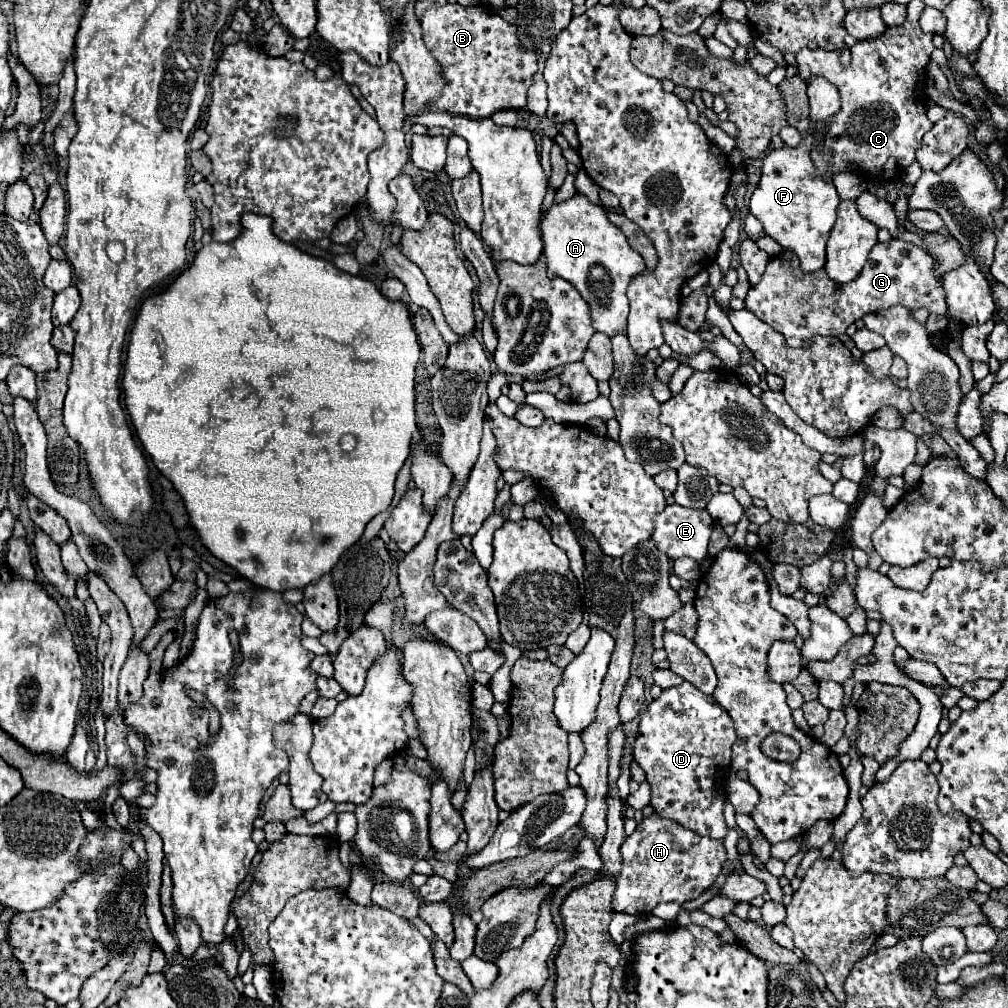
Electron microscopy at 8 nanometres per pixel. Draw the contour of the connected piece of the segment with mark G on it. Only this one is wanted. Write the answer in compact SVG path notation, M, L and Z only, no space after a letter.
M895 238L875 244L869 254L869 264L865 264L861 276L849 284L833 284L823 268L817 272L801 272L797 256L783 250L769 260L761 282L749 290L745 300L747 310L783 334L791 348L809 344L813 336L845 334L845 330L865 314L897 304L909 310L927 308L931 314L947 314L945 290L935 276L933 256L915 244Z

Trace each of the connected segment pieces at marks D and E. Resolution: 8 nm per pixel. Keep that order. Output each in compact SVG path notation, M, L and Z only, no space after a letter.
M689 682L663 690L641 716L639 736L633 744L635 762L645 770L651 784L651 804L655 812L701 836L725 838L723 780L729 774L733 740L733 720L711 696Z
M671 504L655 516L655 530L653 530L651 538L655 540L657 548L661 548L671 560L687 556L687 558L693 558L699 562L707 556L707 544L709 544L713 524L715 524L715 520L711 518L711 514L705 508L693 510L693 508L685 508L679 504Z

